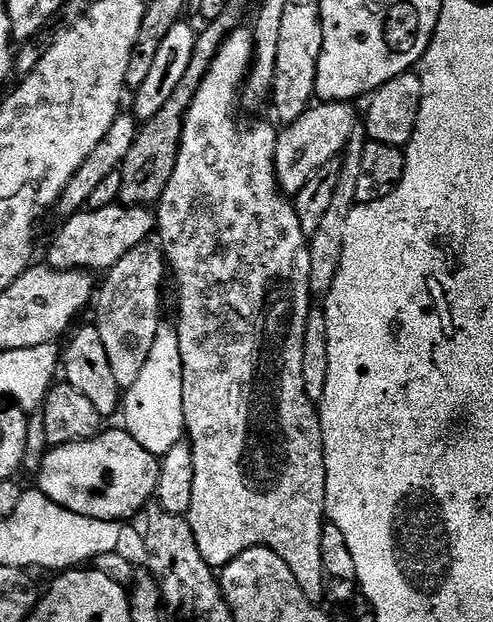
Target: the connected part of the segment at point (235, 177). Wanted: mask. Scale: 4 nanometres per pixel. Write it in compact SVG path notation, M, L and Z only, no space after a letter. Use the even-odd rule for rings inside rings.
M241 25L237 31L230 33L230 37L226 37L226 41L218 49L218 53L214 57L214 61L210 65L210 69L206 73L206 77L202 81L202 85L198 89L198 93L194 93L194 101L190 105L190 109L184 114L184 128L182 129L182 141L178 149L178 165L174 165L174 173L170 177L170 185L166 185L166 193L162 193L160 202L155 208L154 214L156 216L156 225L158 228L159 242L162 244L164 258L167 266L170 268L170 275L176 278L176 299L180 302L180 323L175 324L178 335L178 341L181 343L181 357L182 357L182 413L185 414L184 429L186 432L186 442L192 446L192 456L194 457L194 487L192 489L192 496L190 497L190 509L186 516L190 529L194 531L194 541L198 543L198 553L202 553L202 557L213 569L225 567L230 561L234 561L234 557L238 557L238 553L246 553L246 549L254 549L255 547L269 547L274 553L278 553L278 557L282 557L282 561L286 561L286 565L290 565L290 573L294 573L294 581L298 581L298 585L304 592L308 594L308 599L311 603L320 603L324 595L324 583L326 584L326 576L324 574L324 566L322 565L322 549L320 542L322 541L322 529L326 522L326 512L324 506L326 505L326 465L324 464L324 438L322 437L322 429L320 428L320 413L317 404L310 401L310 397L306 397L306 384L302 382L302 349L304 348L304 338L306 337L306 321L308 320L308 312L313 310L314 296L311 291L310 281L310 253L309 253L309 236L302 233L302 225L298 225L298 217L296 216L295 206L282 194L276 182L276 137L278 134L277 128L272 128L268 123L252 123L249 127L243 127L238 120L235 119L236 103L241 102L242 88L245 79L248 77L248 68L252 65L252 33L247 26Z

